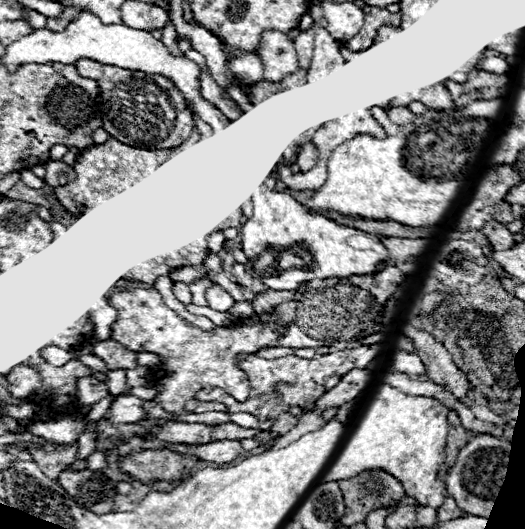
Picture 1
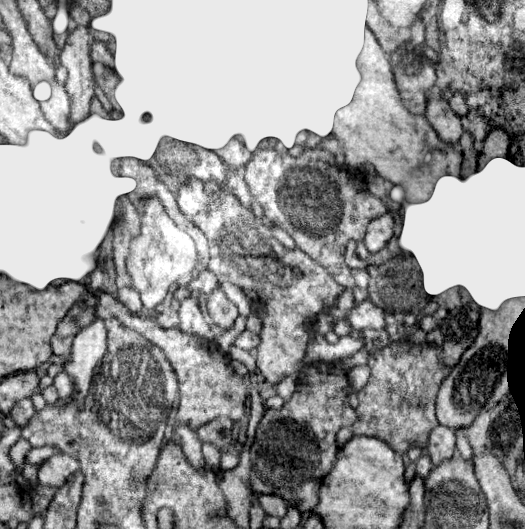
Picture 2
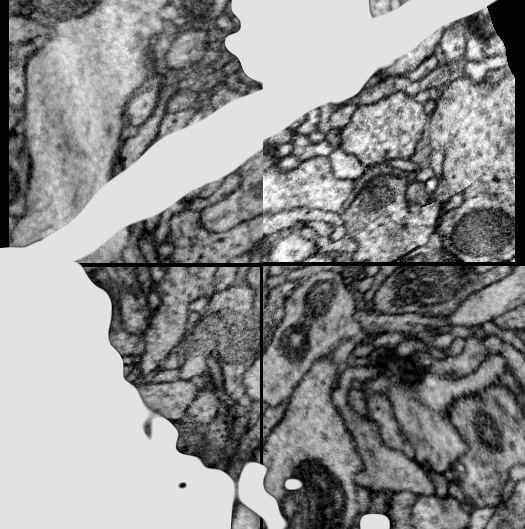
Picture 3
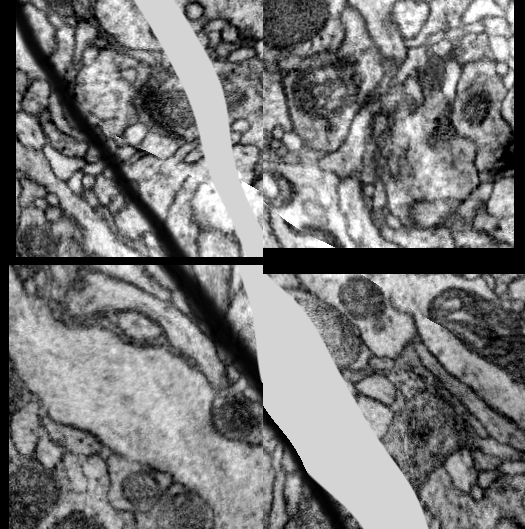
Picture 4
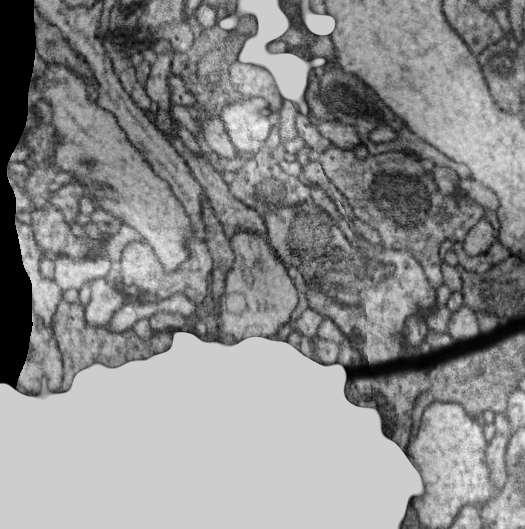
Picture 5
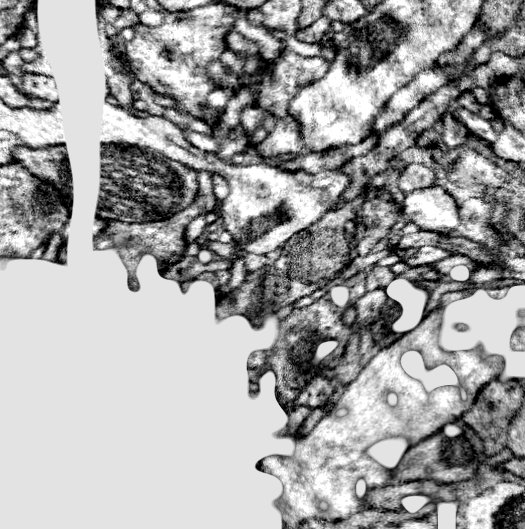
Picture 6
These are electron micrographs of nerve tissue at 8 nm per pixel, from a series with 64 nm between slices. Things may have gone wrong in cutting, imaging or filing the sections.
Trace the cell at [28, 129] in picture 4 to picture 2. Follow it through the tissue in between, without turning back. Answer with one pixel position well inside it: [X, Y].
[443, 441]

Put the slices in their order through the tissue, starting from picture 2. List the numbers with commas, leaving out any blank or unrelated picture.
2, 5, 6, 1, 3, 4

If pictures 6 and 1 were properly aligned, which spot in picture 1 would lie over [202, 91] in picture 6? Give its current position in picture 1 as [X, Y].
[249, 57]

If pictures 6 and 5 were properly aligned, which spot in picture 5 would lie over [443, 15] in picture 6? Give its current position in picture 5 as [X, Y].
[56, 95]

